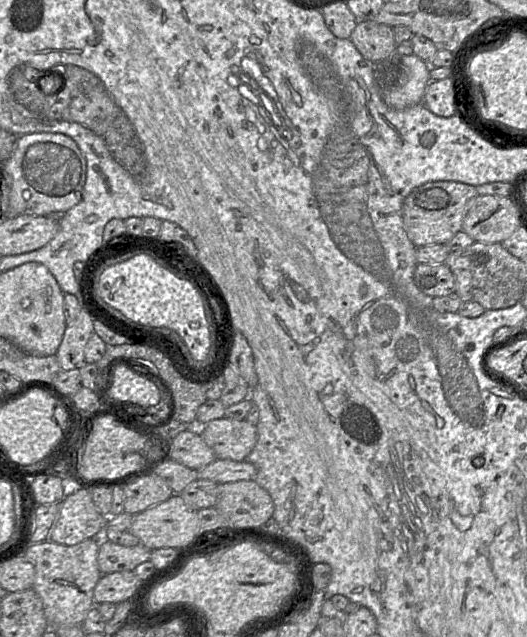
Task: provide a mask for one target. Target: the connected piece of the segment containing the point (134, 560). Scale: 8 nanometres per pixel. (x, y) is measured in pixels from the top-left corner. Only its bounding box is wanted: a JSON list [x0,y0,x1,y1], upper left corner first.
[97,539,151,574]

